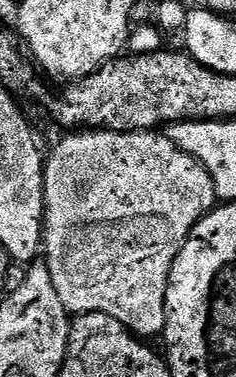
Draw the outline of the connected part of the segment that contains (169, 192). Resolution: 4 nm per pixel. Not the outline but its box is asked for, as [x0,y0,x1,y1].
[43,130,219,338]

